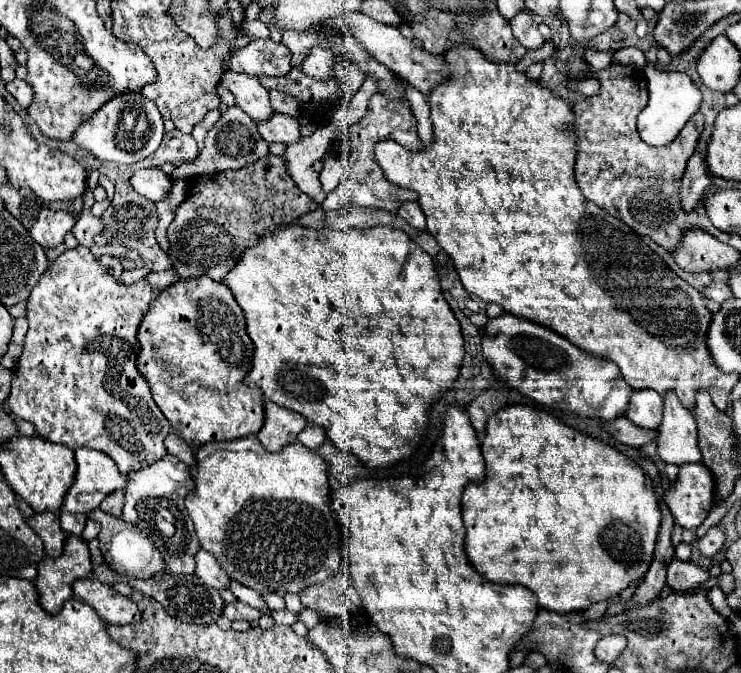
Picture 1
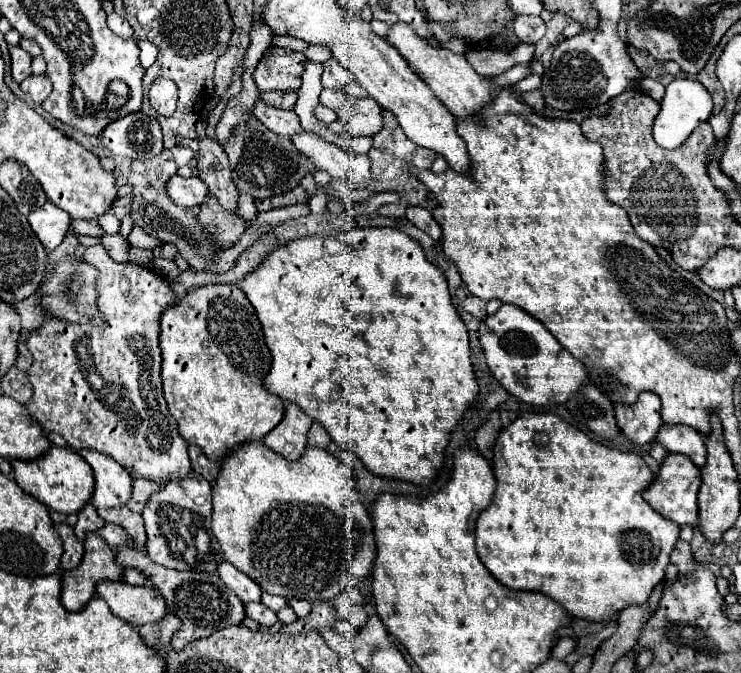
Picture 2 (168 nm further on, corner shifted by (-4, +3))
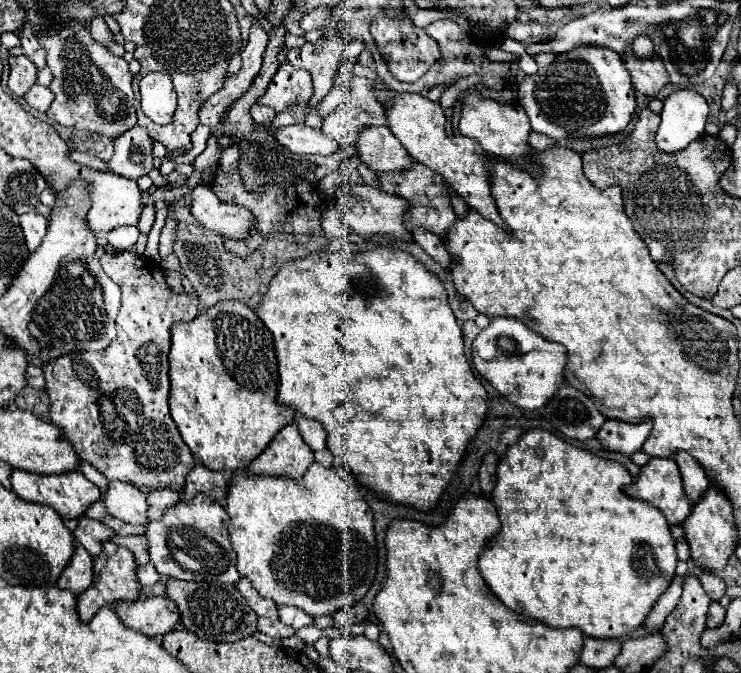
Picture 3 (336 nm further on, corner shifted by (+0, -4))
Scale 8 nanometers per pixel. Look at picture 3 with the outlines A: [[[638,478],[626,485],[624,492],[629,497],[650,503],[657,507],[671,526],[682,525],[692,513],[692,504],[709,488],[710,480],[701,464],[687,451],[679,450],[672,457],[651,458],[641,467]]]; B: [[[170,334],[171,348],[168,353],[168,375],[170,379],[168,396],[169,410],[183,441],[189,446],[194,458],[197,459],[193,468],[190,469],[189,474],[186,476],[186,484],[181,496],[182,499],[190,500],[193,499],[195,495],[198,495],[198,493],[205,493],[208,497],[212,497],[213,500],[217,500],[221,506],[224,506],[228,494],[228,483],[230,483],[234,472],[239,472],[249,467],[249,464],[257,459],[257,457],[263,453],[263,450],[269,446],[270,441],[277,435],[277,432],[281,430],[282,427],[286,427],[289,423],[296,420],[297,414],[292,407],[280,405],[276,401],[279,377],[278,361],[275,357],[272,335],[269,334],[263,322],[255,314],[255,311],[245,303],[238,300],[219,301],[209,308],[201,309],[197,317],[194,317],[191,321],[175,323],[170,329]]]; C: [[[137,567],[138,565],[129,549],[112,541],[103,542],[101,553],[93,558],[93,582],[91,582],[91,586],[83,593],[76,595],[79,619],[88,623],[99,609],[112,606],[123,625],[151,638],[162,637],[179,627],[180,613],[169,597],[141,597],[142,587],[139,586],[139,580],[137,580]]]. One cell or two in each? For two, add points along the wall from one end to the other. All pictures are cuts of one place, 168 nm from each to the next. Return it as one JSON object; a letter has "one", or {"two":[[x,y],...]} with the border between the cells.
{"A":{"two":[[670,457],[678,466],[685,496],[692,503]]},"B":{"two":[[197,459],[213,470],[233,472]]},"C":{"two":[[140,597],[132,600],[120,599],[113,606]]}}

